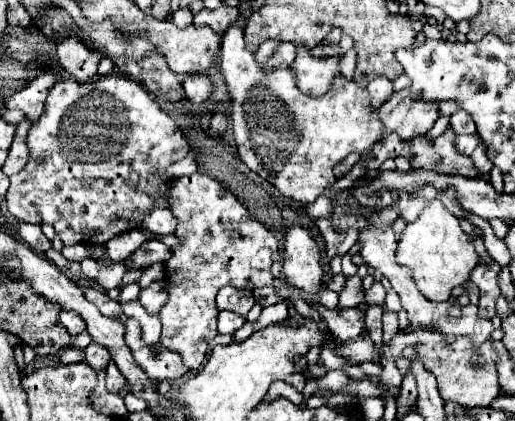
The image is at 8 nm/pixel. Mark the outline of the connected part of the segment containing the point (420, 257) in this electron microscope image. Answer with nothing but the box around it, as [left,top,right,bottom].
[397,199,479,301]

